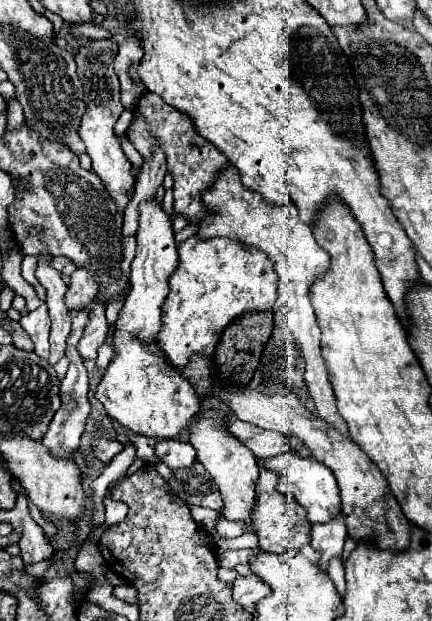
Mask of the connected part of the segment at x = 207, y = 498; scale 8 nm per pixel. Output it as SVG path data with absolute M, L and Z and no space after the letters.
M196 463L196 467L190 467L190 471L174 471L174 479L168 485L172 493L186 503L208 507L218 513L224 507L216 483L208 477L206 469L200 463Z

